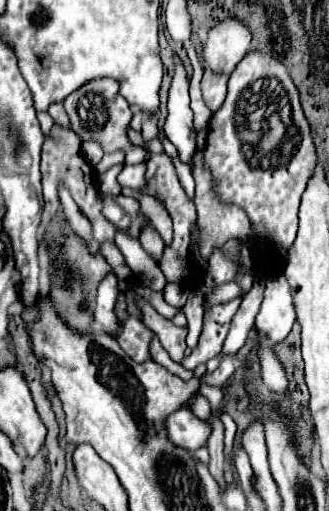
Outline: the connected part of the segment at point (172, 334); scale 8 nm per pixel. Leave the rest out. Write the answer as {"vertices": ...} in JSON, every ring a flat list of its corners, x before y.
{"vertices":[[135,297,137,305,141,307,143,311,143,323,155,331,155,335,159,337,161,345,165,347,165,351,169,353,169,357,173,361,181,361,183,359,183,353,187,349,185,345,185,335,187,335,187,329,185,327,177,327,173,325,171,321,167,321,165,317,161,317,147,301,143,301,141,297]]}

